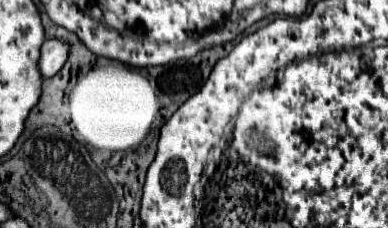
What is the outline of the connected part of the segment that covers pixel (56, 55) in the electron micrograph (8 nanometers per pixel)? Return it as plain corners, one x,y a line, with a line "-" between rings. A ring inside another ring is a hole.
49,38
45,40
43,48
41,48
41,60
39,60
39,70
45,78
51,78
55,76
63,64
67,62
69,58
69,52
71,52
71,46
69,42
65,40
59,40
59,38

